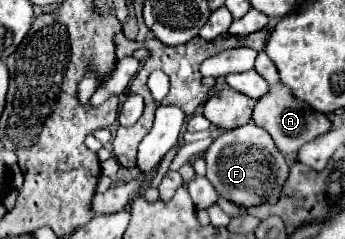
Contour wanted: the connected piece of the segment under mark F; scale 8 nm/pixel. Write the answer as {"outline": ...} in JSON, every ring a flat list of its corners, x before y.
{"outline":[[247,123,239,129,225,131,221,137,213,141,213,145,205,151,207,161,207,179,227,201,253,207,261,203,277,203,283,185,289,177,289,165,283,153,275,147,271,135,267,135,259,125]]}

